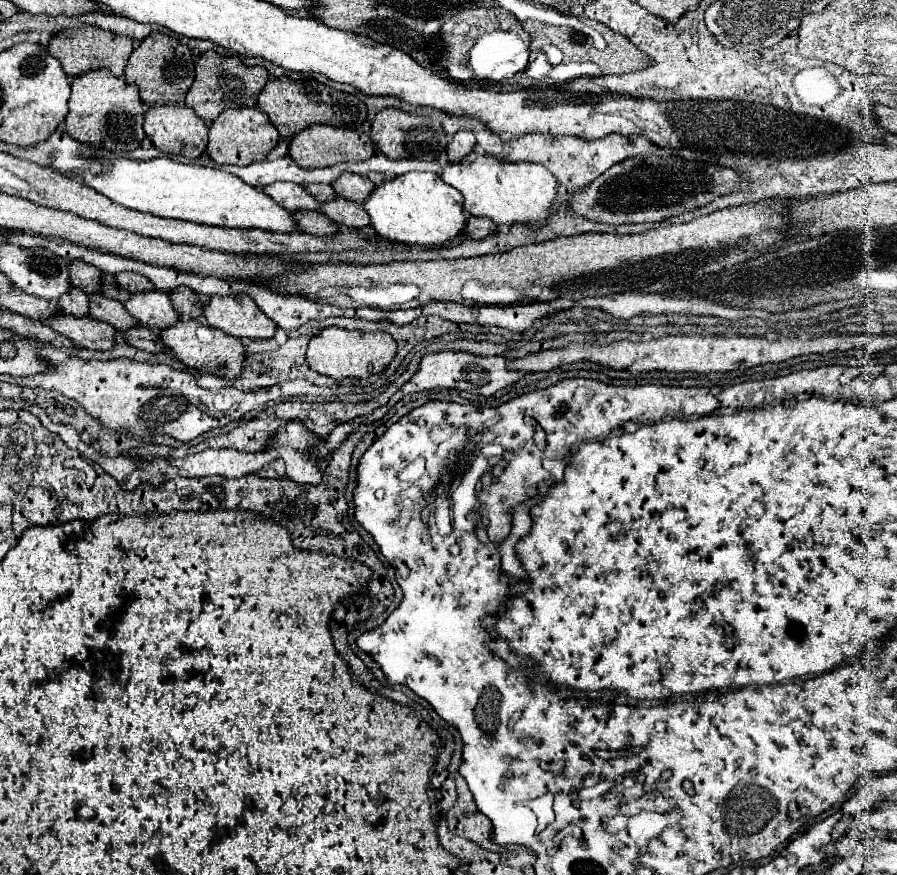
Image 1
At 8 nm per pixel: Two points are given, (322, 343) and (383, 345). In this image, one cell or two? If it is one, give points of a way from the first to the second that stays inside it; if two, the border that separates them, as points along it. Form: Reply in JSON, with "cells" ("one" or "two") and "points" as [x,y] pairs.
{"cells":"one","points":[[352,347]]}

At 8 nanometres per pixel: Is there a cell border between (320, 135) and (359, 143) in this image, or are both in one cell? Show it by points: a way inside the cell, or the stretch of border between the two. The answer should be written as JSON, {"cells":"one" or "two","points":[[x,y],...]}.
{"cells":"one","points":[[340,138]]}

